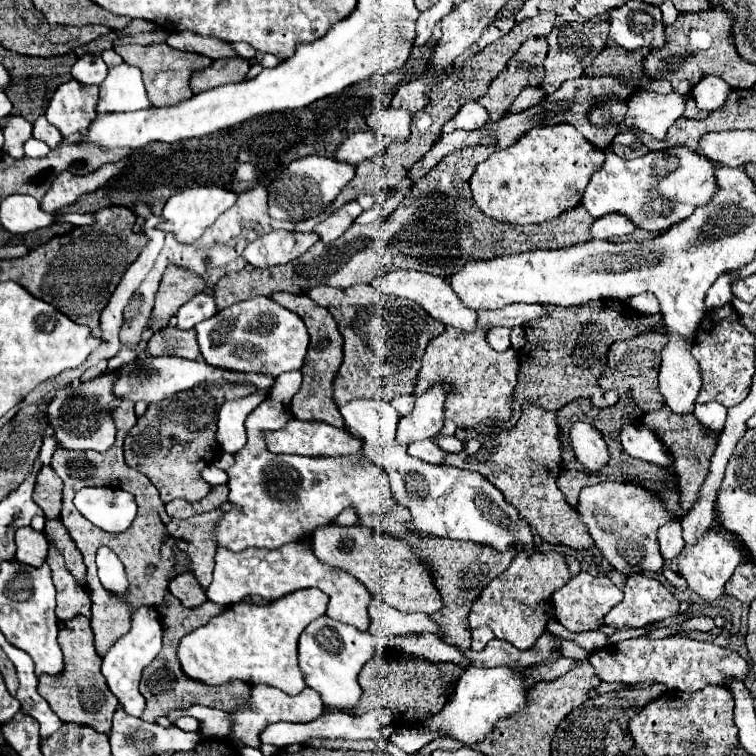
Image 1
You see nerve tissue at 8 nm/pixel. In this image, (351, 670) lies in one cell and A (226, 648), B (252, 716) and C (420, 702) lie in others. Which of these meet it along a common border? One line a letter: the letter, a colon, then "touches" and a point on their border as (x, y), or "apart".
A: touches (297, 649)
B: touches (318, 692)
C: touches (357, 680)

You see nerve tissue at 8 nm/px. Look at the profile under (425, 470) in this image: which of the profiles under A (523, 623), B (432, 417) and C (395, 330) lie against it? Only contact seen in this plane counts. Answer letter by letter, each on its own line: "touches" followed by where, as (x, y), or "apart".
A: touches (526, 552)
B: touches (395, 434)
C: touches (362, 397)

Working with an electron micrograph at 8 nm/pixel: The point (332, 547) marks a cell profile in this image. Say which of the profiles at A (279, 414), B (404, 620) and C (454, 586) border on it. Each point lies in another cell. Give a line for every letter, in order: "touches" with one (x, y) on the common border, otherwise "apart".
A: touches (320, 525)
B: touches (399, 610)
C: touches (428, 574)

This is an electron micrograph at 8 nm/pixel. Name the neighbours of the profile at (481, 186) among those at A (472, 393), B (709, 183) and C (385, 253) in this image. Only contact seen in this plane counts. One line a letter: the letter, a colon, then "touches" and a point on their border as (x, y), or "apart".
A: apart
B: touches (592, 175)
C: touches (525, 224)

